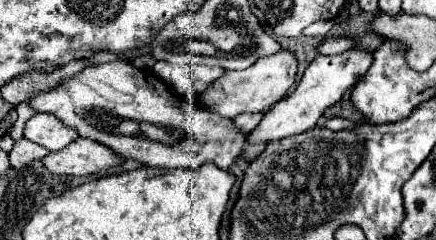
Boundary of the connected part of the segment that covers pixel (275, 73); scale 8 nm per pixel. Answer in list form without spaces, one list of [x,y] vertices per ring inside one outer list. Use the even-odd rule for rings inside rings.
[[[278,51],[272,57],[264,57],[256,61],[252,67],[244,71],[226,71],[200,95],[200,99],[210,113],[218,113],[220,117],[228,117],[228,119],[234,119],[240,113],[268,111],[274,103],[284,99],[288,89],[294,85],[296,65],[298,65],[296,57],[290,51]]]

